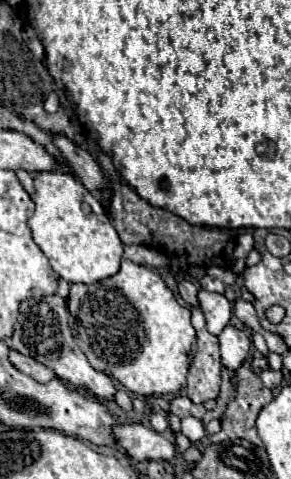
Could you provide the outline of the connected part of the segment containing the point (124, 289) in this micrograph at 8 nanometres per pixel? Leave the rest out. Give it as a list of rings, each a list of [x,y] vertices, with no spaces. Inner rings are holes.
[[[121,260],[121,270],[111,278],[99,280],[95,284],[71,284],[67,306],[71,314],[69,326],[73,338],[95,370],[109,374],[129,392],[139,396],[175,394],[185,386],[187,370],[191,364],[189,354],[195,350],[195,330],[189,320],[189,310],[179,306],[173,292],[165,286],[157,272],[131,260]]]

